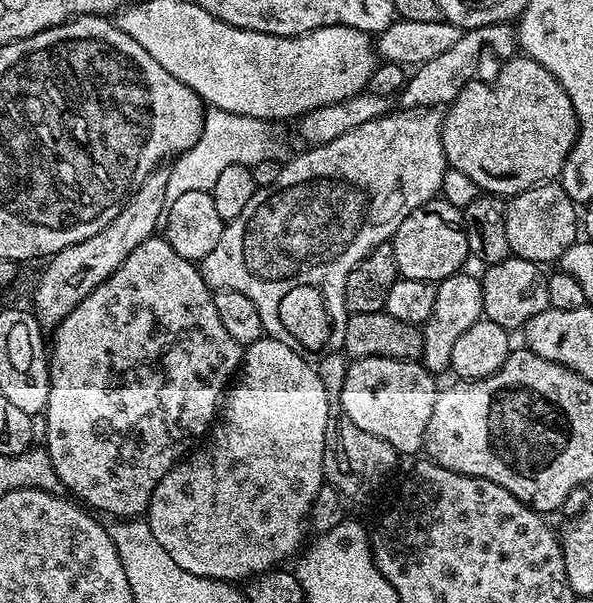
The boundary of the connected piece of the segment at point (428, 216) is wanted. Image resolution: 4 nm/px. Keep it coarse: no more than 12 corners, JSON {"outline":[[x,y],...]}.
{"outline":[[423,203],[391,240],[397,272],[439,283],[470,256],[464,212]]}

